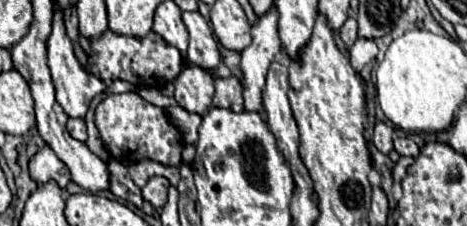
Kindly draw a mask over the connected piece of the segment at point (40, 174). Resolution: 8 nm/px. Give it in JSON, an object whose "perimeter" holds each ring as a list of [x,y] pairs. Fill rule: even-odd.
{"perimeter":[[[44,146],[32,160],[30,160],[30,176],[38,182],[44,184],[48,180],[56,180],[60,188],[66,188],[70,182],[68,166],[56,158],[56,154],[50,150],[50,146]]]}

